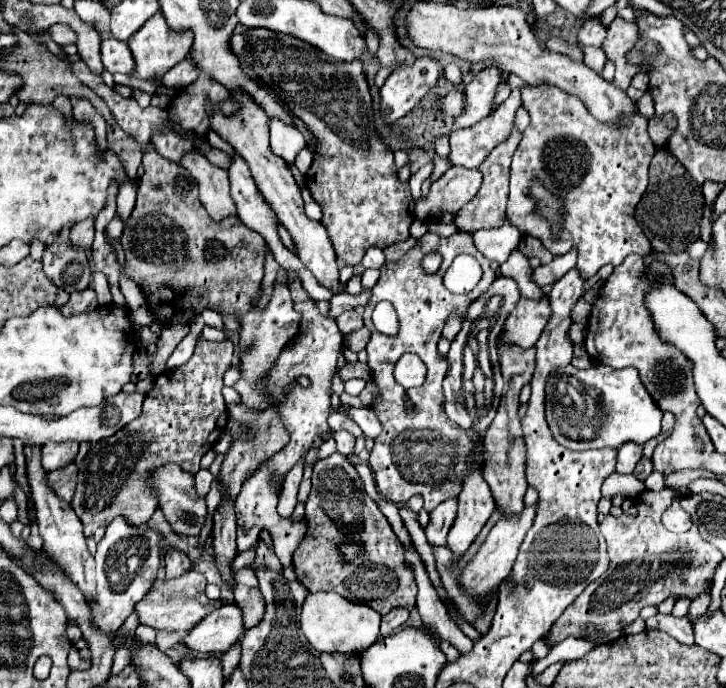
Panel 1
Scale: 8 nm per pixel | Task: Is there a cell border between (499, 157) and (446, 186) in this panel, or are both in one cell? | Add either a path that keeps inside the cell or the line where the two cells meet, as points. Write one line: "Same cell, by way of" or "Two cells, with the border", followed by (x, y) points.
Two cells, with the border (455, 215), (460, 211), (460, 208), (463, 208), (470, 200), (473, 200), (473, 197), (480, 190), (483, 175), (481, 175), (479, 168)

